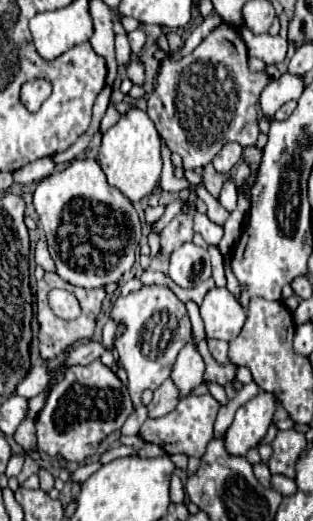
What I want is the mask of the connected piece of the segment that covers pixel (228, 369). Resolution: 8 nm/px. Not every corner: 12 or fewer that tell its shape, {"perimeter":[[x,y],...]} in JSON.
{"perimeter":[[207,339],[199,343],[205,361],[205,381],[221,387],[237,375],[233,363],[217,363],[209,353]]}

